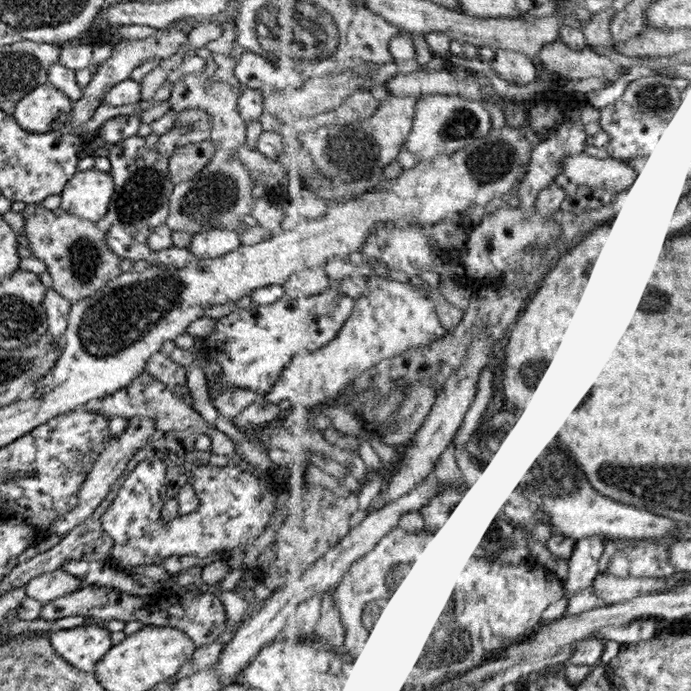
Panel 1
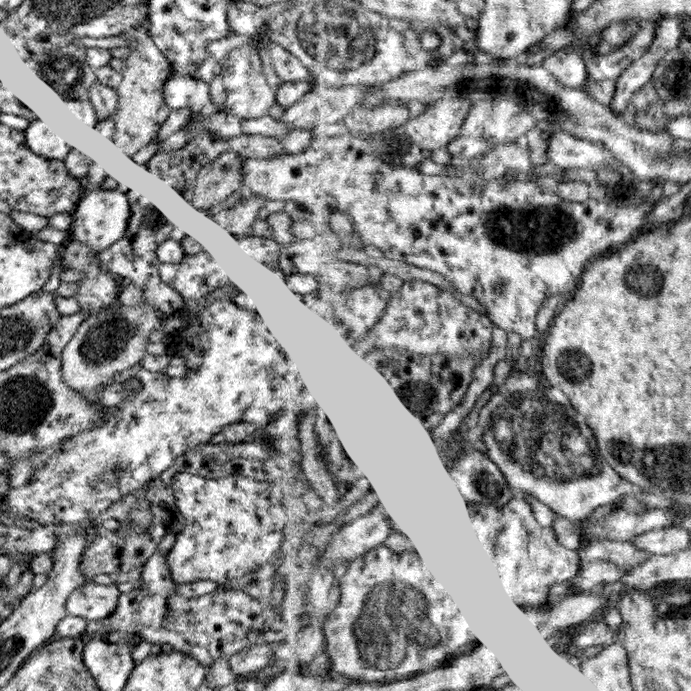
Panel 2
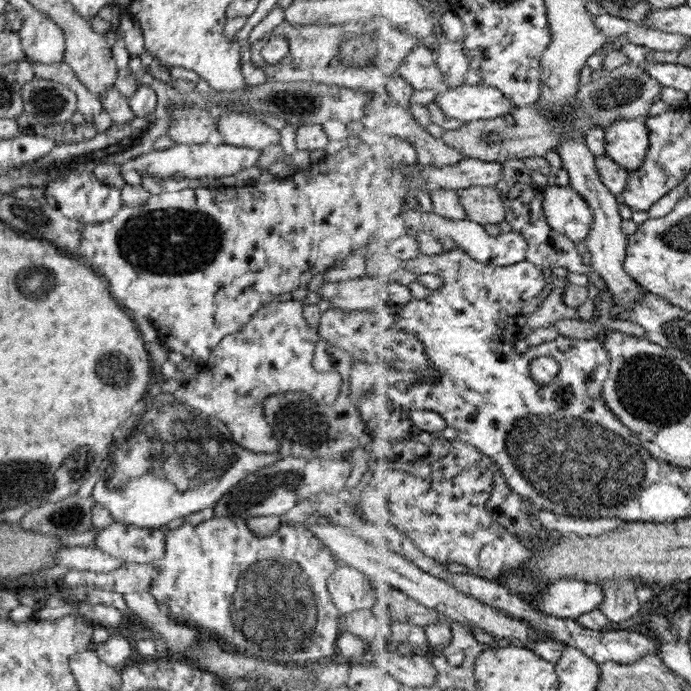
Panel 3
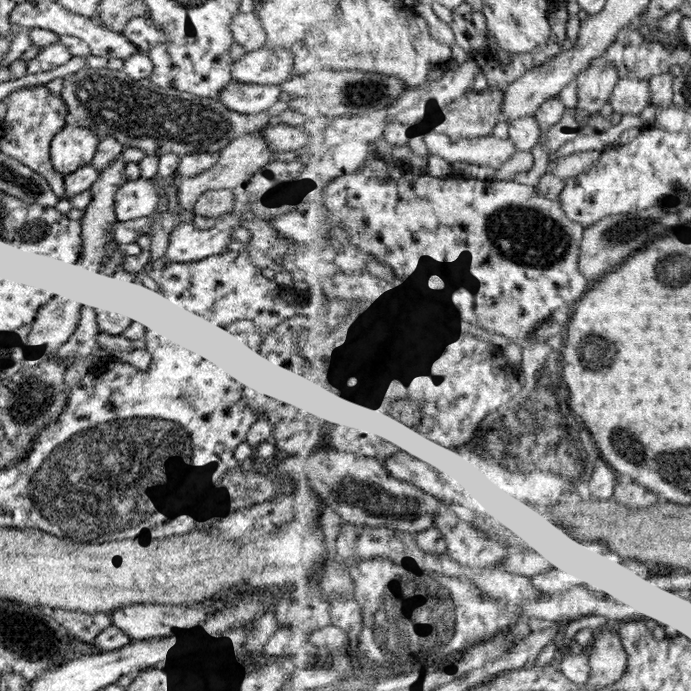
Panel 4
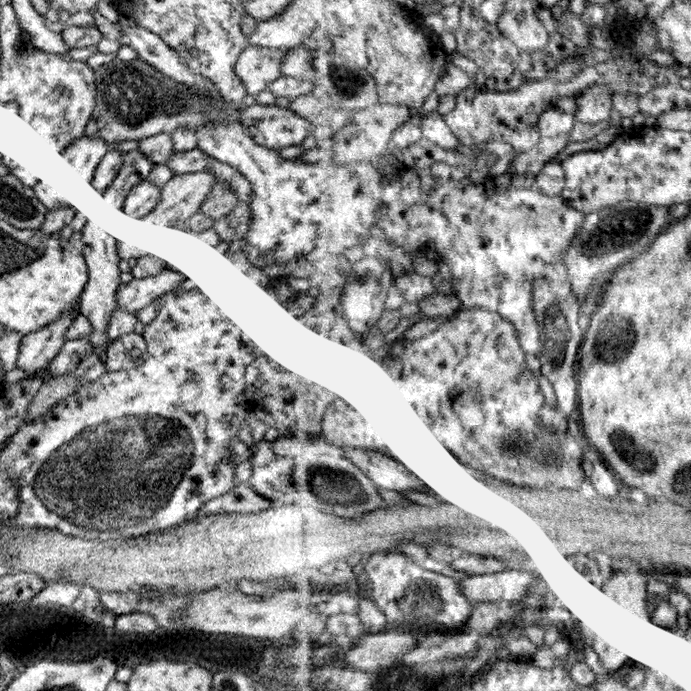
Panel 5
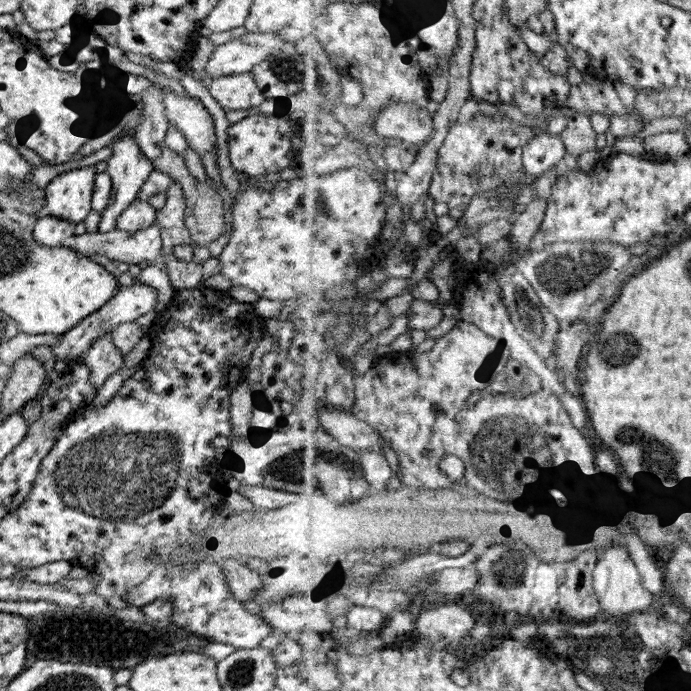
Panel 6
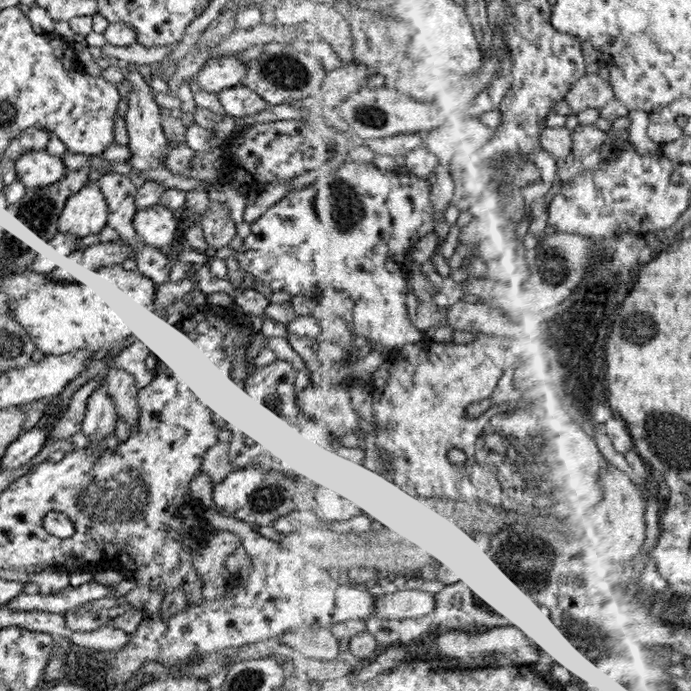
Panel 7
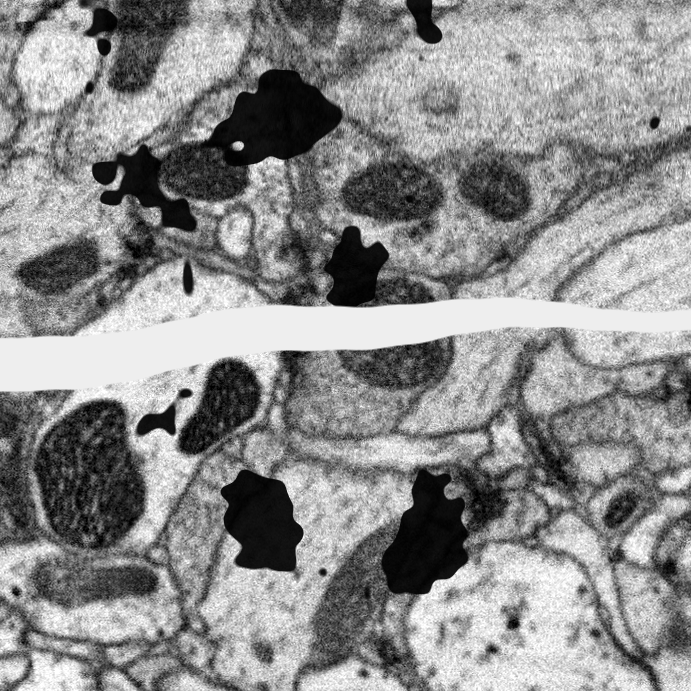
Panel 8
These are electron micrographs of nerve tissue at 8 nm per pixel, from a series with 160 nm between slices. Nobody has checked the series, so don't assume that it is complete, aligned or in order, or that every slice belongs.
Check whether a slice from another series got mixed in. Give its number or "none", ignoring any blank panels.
8

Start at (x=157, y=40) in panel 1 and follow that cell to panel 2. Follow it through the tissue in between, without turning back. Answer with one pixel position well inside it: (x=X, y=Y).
(x=76, y=162)

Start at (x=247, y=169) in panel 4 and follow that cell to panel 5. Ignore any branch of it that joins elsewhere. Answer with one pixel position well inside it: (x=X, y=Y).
(x=181, y=197)

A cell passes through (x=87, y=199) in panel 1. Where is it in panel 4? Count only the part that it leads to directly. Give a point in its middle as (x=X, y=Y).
(x=137, y=199)

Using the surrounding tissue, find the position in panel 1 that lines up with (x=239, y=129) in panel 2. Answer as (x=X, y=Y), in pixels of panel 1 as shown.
(x=210, y=127)

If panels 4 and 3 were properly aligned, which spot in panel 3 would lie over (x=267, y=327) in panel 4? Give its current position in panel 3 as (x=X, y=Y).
(x=430, y=340)

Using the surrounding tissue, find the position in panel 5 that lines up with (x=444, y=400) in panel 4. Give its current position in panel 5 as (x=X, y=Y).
(x=454, y=389)

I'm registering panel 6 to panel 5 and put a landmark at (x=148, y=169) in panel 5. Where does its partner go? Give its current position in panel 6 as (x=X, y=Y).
(x=136, y=184)

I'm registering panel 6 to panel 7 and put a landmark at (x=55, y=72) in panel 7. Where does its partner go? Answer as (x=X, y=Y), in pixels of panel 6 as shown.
(x=39, y=79)

